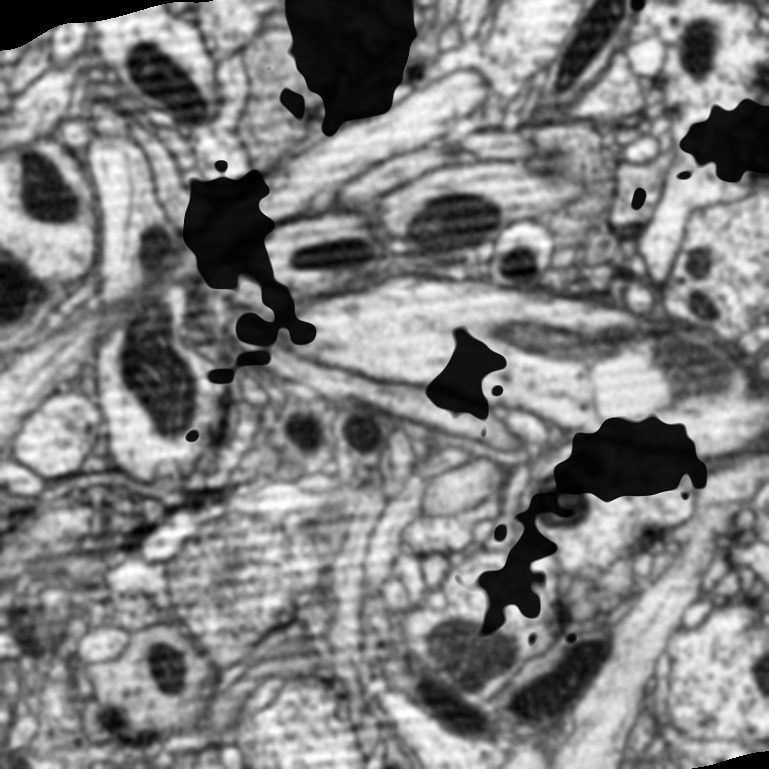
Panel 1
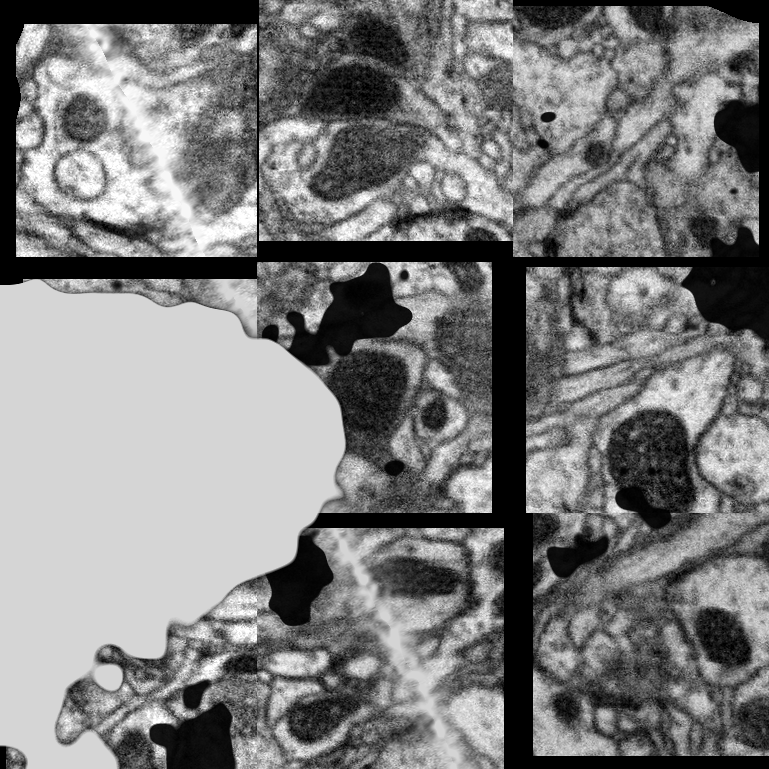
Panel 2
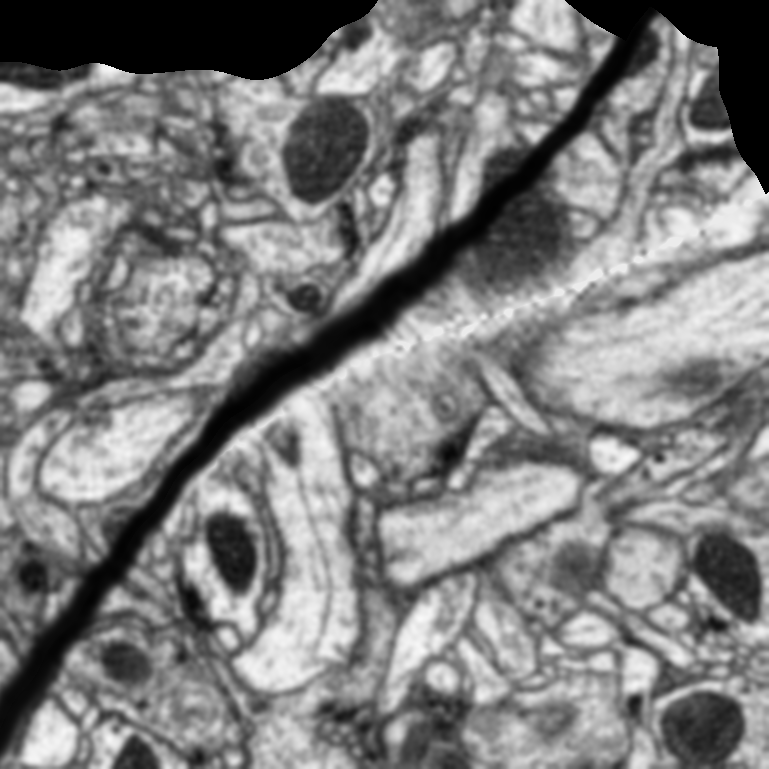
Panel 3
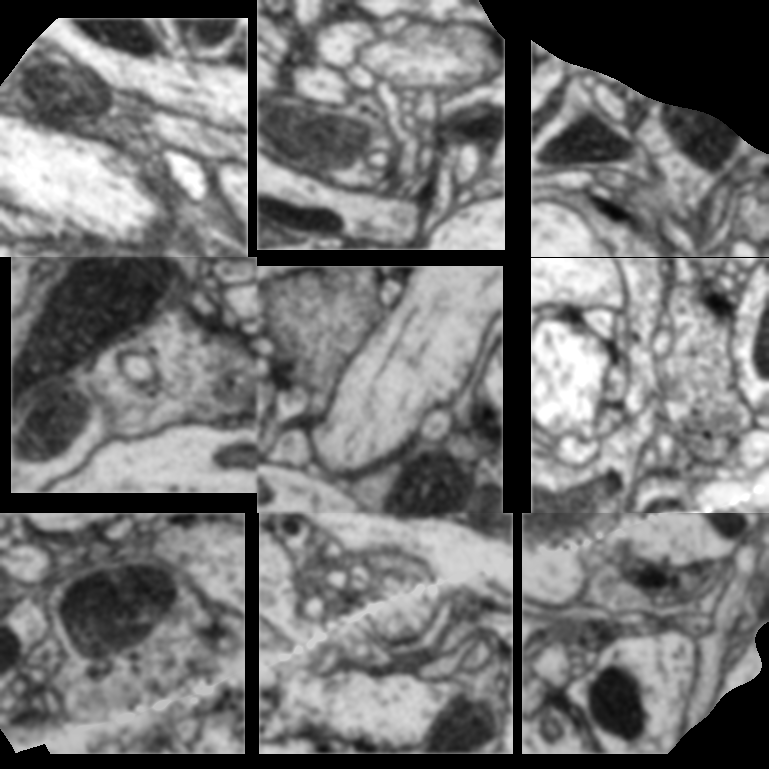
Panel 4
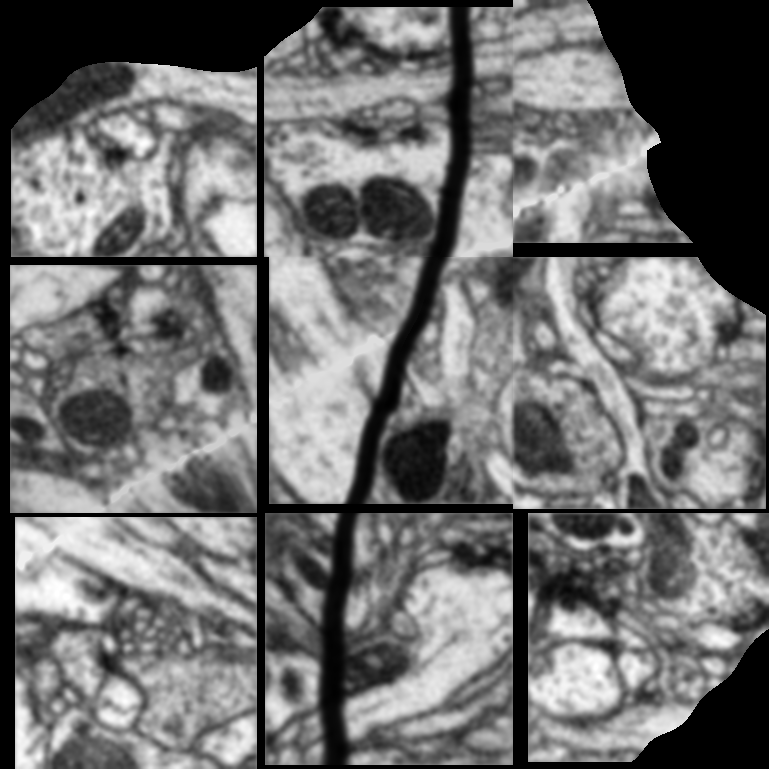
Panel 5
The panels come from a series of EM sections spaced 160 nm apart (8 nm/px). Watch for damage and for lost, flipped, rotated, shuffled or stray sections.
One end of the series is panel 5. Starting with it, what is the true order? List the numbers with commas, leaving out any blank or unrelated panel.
5, 1, 2, 3, 4

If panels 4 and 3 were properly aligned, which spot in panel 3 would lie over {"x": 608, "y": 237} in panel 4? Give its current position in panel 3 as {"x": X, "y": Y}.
{"x": 301, "y": 697}

